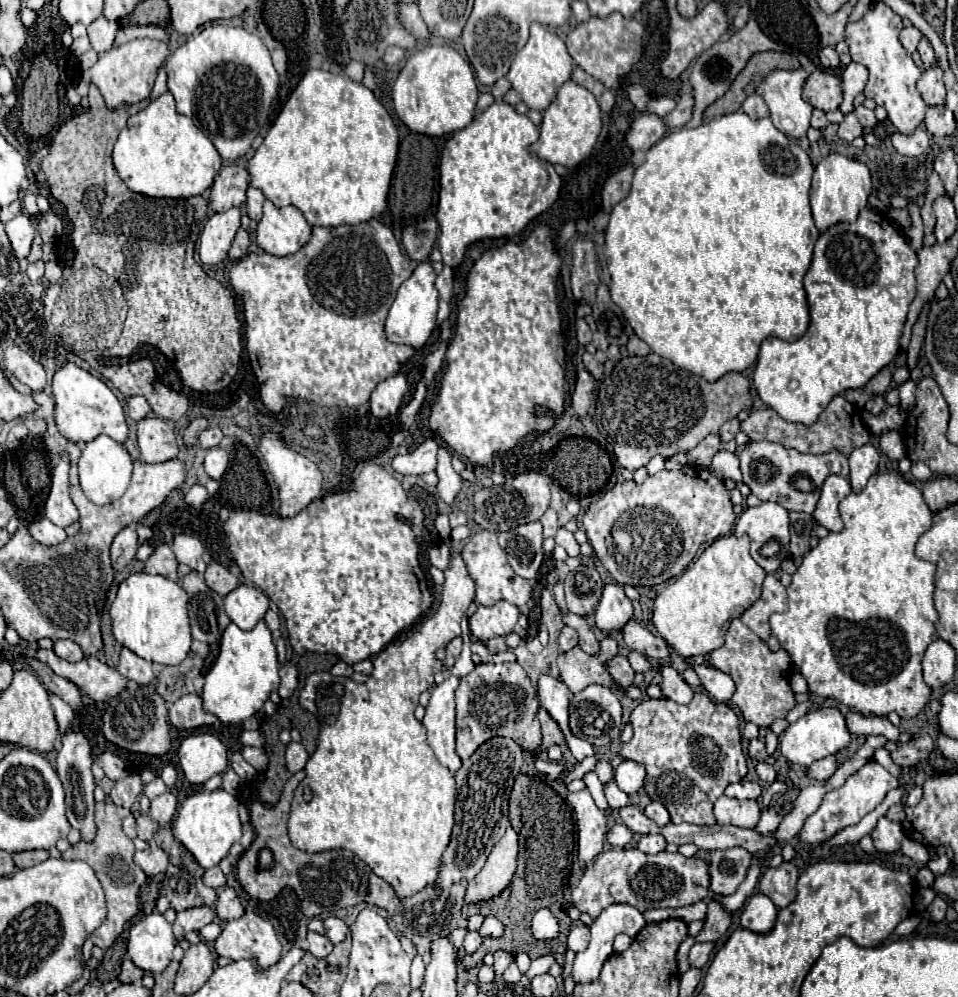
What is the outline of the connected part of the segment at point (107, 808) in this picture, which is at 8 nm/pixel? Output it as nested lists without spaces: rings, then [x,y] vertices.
[[[96,805],[96,839],[92,843],[84,843],[80,841],[78,845],[70,847],[66,853],[62,853],[62,859],[78,859],[78,861],[86,861],[96,877],[102,883],[102,889],[106,893],[106,907],[108,907],[108,915],[106,921],[94,929],[94,933],[90,935],[92,943],[98,945],[100,949],[108,949],[116,937],[122,933],[124,925],[138,913],[140,903],[138,903],[138,891],[142,887],[142,883],[146,881],[144,871],[134,865],[132,857],[134,857],[134,843],[133,840],[122,831],[122,819],[124,815],[128,815],[128,809],[118,807],[118,805]]]

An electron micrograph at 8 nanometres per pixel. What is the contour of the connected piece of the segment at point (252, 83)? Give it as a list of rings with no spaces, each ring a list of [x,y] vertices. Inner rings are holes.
[[[208,25],[166,59],[166,73],[168,91],[176,99],[176,111],[194,121],[194,125],[214,143],[224,161],[236,161],[244,157],[260,133],[260,127],[266,123],[270,103],[278,93],[278,73],[272,65],[266,45],[242,27]]]

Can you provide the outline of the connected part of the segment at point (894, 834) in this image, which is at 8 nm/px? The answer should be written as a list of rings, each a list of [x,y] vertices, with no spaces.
[[[880,817],[878,825],[870,833],[870,837],[874,839],[874,847],[878,851],[888,853],[888,851],[896,851],[900,847],[900,841],[904,839],[904,833],[902,833],[900,823],[890,821],[888,817]]]

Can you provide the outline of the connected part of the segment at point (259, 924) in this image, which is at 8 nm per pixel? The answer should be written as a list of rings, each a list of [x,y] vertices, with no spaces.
[[[246,913],[224,925],[220,937],[214,941],[214,949],[218,955],[234,961],[256,957],[260,967],[268,967],[280,959],[282,945],[270,921],[256,913]]]

